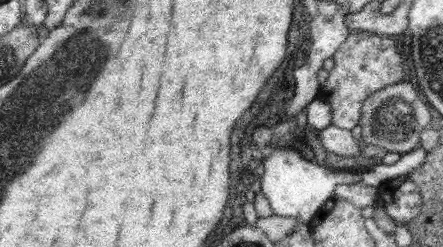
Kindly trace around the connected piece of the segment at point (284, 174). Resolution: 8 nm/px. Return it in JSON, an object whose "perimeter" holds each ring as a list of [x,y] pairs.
{"perimeter":[[[292,147],[275,148],[269,157],[264,159],[262,165],[264,169],[263,177],[260,179],[262,194],[269,200],[269,205],[273,210],[273,214],[279,215],[279,217],[294,217],[303,224],[309,224],[311,220],[319,215],[318,212],[321,207],[323,207],[329,199],[335,197],[333,191],[335,191],[337,185],[343,185],[343,183],[345,183],[345,185],[357,183],[361,182],[362,179],[362,174],[334,170],[327,165],[320,166],[319,164],[312,163],[305,159],[304,154]]]}

